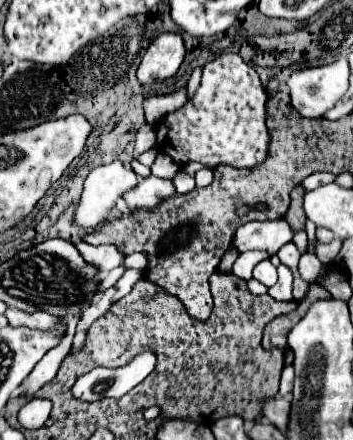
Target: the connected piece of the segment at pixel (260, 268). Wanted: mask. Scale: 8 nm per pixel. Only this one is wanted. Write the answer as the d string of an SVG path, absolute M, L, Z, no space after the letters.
M265 260L265 262L261 262L261 264L255 266L253 278L269 288L269 286L273 286L277 282L277 268L269 260Z

